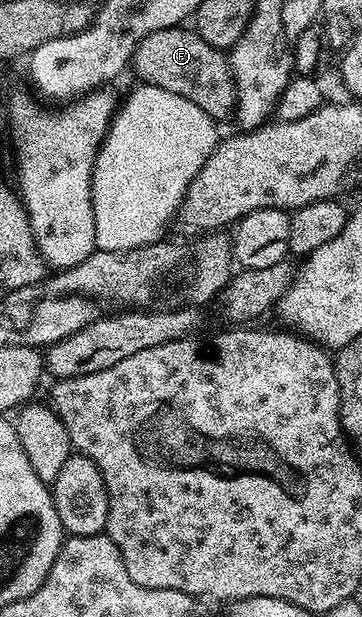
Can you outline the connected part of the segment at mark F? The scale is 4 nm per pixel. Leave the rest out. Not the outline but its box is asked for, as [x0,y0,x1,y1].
[131,26,237,122]

